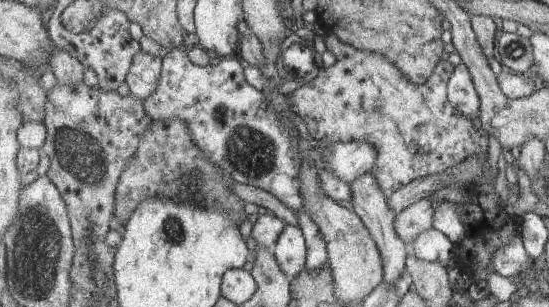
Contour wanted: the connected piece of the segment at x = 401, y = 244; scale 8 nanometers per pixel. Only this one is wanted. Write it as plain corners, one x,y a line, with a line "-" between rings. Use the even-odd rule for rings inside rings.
373,171
364,173
361,177
355,178
349,184
352,186
351,202
353,208
365,222
365,225
374,237
374,241
380,247
382,258
384,259
385,282
394,285
396,281
399,281
401,273
407,272
406,261
410,252
410,247
396,230
396,219
398,215
395,215
389,209
389,203
387,203
388,193
385,193

